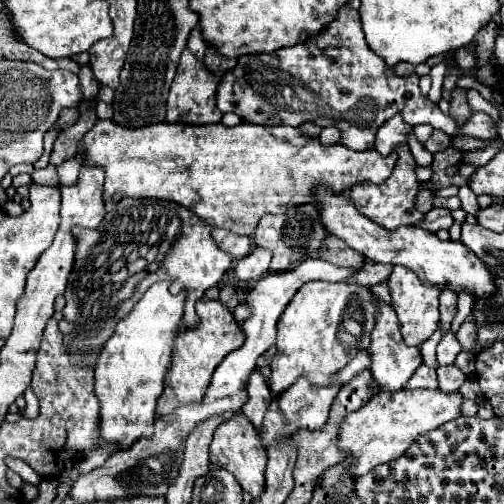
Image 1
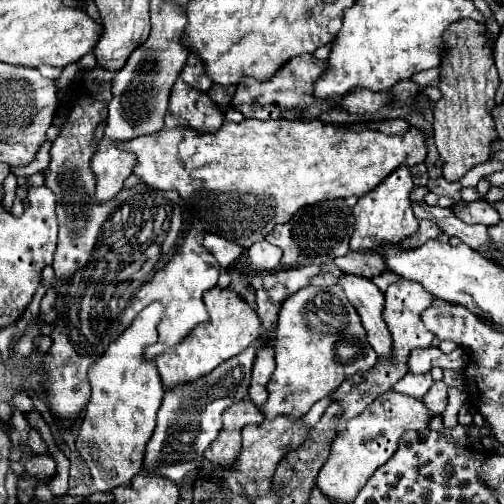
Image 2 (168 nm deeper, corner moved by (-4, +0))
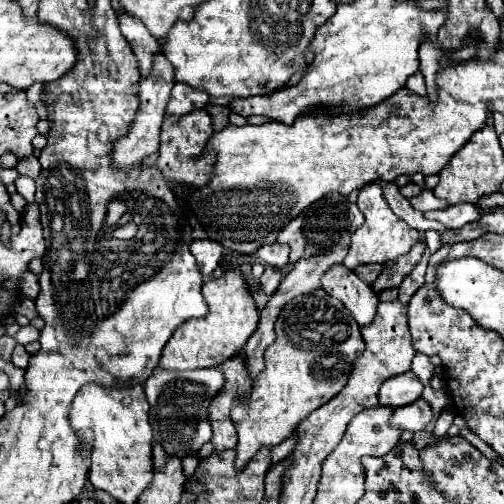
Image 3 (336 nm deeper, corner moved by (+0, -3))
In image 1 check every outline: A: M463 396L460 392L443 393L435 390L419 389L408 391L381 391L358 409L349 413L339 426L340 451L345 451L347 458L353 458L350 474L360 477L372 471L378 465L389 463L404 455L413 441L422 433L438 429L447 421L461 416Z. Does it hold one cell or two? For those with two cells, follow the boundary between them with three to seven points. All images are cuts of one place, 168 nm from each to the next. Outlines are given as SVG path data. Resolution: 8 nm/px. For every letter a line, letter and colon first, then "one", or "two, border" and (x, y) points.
A: one

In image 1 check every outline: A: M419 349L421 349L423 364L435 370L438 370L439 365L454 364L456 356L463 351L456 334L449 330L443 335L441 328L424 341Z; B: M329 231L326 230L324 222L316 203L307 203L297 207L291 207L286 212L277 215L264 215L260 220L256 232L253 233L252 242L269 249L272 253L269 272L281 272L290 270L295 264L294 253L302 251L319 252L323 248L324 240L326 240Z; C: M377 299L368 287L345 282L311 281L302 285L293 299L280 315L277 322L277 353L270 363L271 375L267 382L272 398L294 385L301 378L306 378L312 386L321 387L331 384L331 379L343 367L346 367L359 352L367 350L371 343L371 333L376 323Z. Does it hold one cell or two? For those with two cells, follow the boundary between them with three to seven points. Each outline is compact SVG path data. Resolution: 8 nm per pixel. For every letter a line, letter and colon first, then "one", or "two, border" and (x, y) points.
A: two, border (443, 335), (435, 347), (435, 360), (439, 364)
B: one
C: one

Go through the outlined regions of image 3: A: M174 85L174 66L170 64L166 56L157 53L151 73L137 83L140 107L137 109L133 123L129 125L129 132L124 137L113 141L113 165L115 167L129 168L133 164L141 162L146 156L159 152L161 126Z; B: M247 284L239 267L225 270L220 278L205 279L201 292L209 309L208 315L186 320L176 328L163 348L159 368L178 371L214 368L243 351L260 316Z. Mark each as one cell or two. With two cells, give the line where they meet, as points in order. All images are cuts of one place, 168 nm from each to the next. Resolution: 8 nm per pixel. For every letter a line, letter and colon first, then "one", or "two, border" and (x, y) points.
A: one
B: one

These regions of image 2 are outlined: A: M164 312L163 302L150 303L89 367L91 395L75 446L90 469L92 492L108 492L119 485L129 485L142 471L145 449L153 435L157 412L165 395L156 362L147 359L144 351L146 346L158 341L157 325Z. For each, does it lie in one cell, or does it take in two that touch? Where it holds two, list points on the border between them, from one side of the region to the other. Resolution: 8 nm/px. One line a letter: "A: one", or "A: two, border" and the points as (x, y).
A: one

